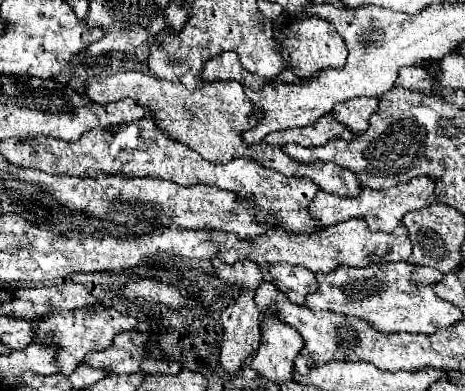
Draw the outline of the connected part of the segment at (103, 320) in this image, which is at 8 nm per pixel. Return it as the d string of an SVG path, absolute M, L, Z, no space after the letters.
M95 305L85 307L77 311L57 311L53 315L47 315L45 319L37 319L35 327L35 341L37 343L51 343L59 347L59 371L65 375L71 375L79 363L83 363L85 355L91 351L107 349L113 341L113 337L121 331L131 331L137 327L137 319L131 315L123 315L115 311L113 307Z

